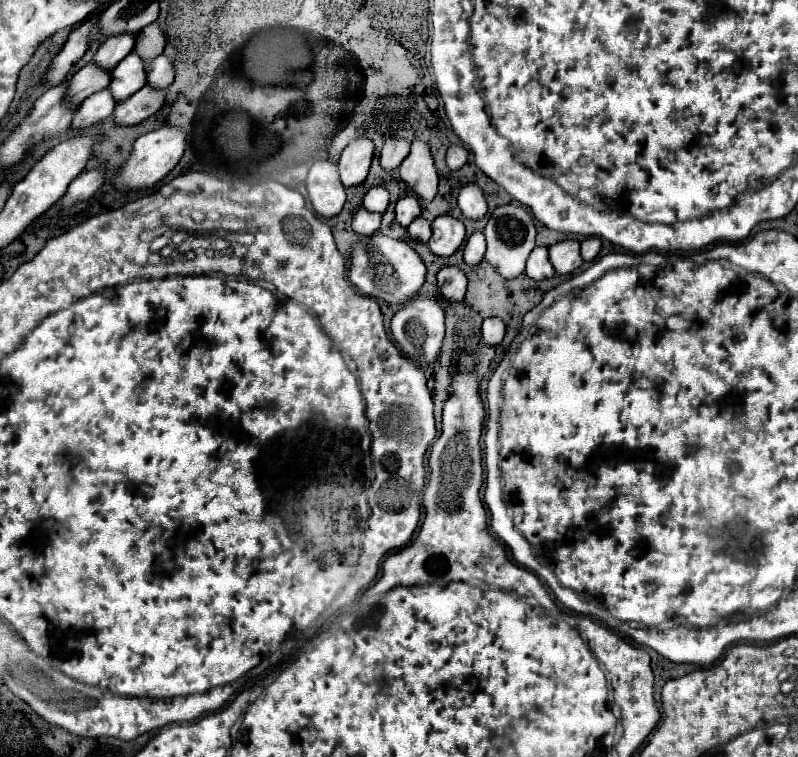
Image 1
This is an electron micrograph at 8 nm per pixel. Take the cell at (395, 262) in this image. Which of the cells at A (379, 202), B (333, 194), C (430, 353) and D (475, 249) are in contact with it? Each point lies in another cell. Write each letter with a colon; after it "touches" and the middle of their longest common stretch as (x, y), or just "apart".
A: apart
B: apart
C: touches (410, 299)
D: apart

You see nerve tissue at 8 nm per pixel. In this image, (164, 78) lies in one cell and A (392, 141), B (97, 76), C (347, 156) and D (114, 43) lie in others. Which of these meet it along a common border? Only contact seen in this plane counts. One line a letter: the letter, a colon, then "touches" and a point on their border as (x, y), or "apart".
A: apart
B: apart
C: apart
D: apart

